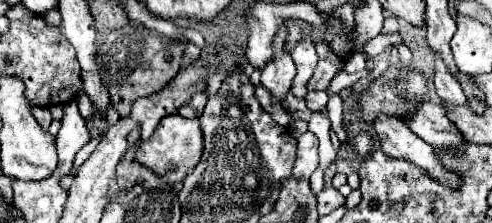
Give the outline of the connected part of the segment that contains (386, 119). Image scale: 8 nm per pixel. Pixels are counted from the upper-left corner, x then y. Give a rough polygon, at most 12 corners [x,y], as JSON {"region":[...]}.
{"region":[[378,116],[374,130],[386,156],[408,160],[452,188],[458,174],[404,120]]}

